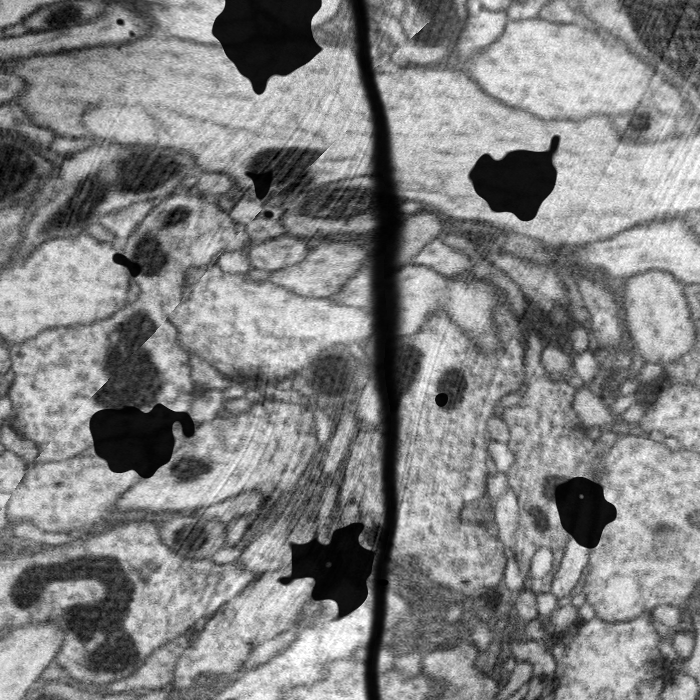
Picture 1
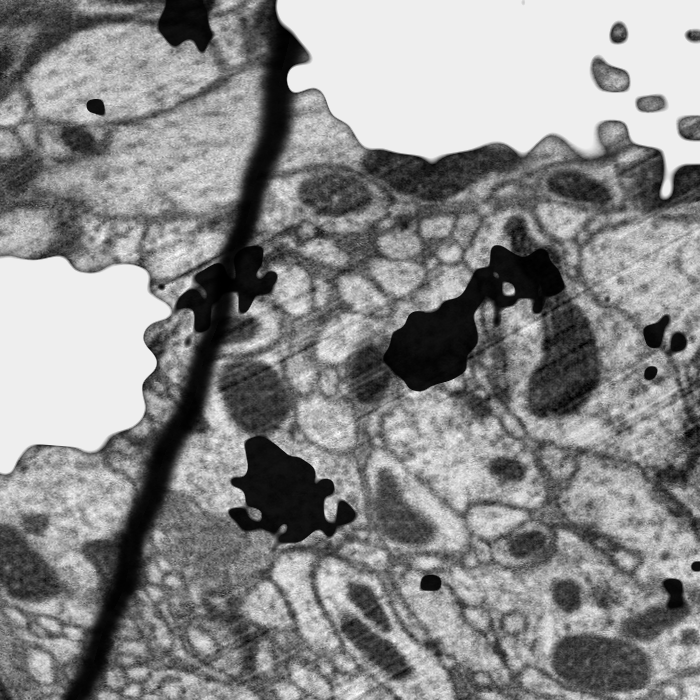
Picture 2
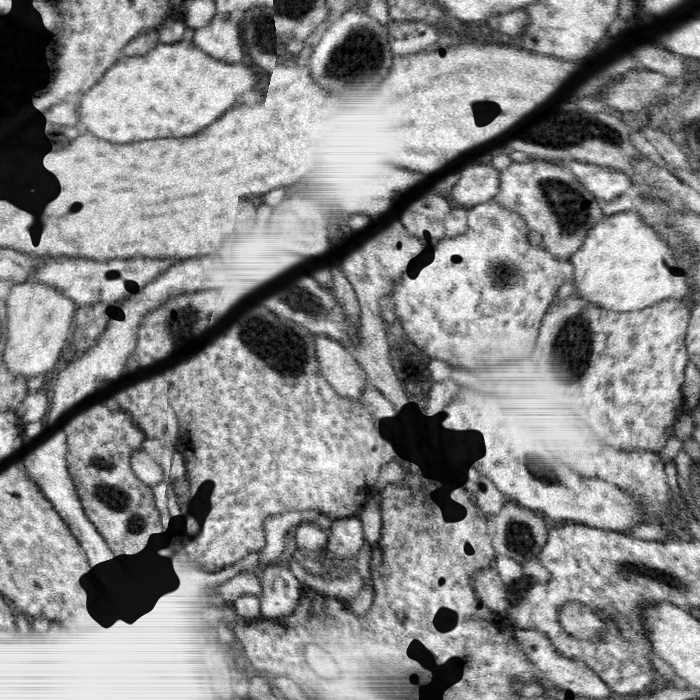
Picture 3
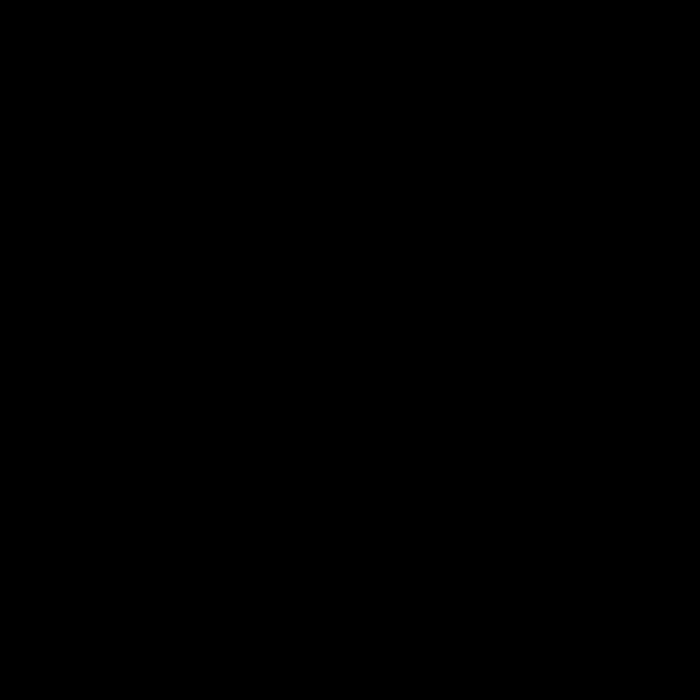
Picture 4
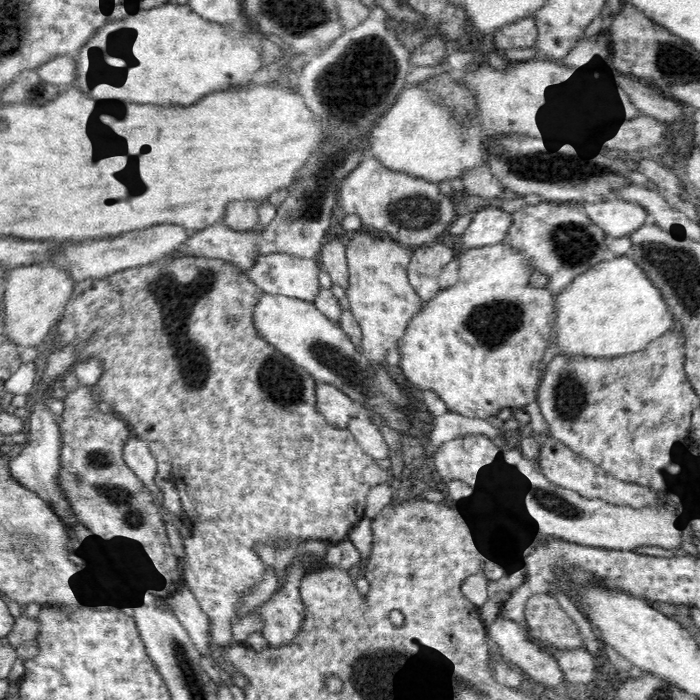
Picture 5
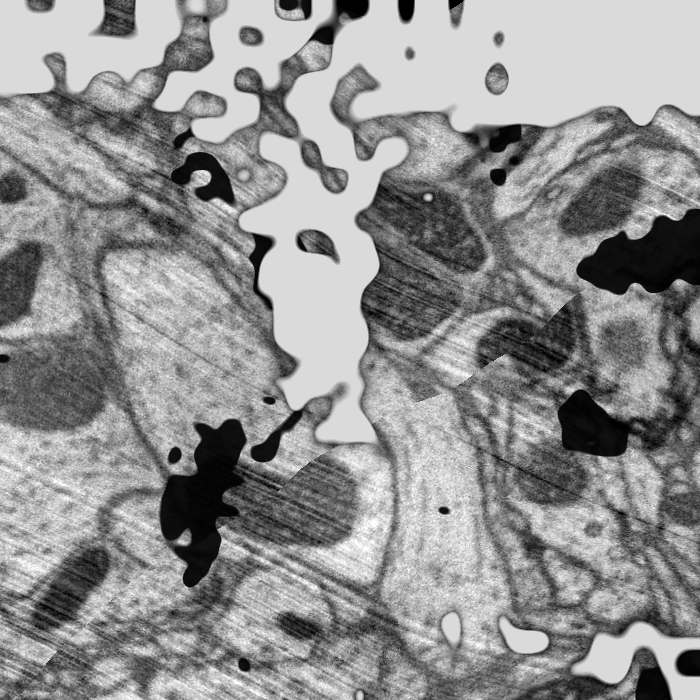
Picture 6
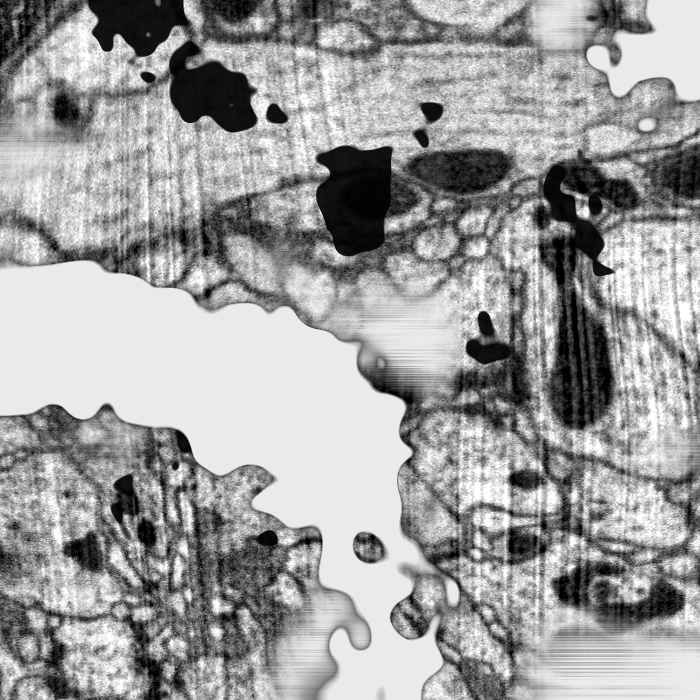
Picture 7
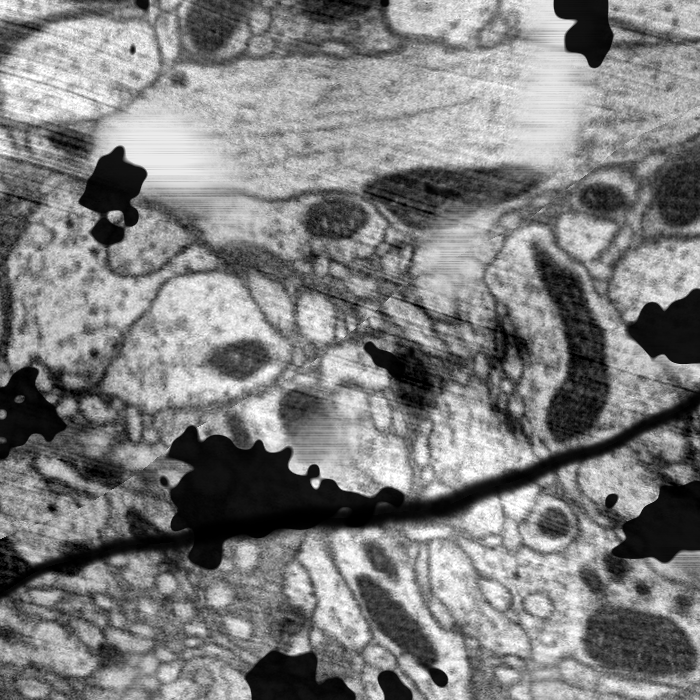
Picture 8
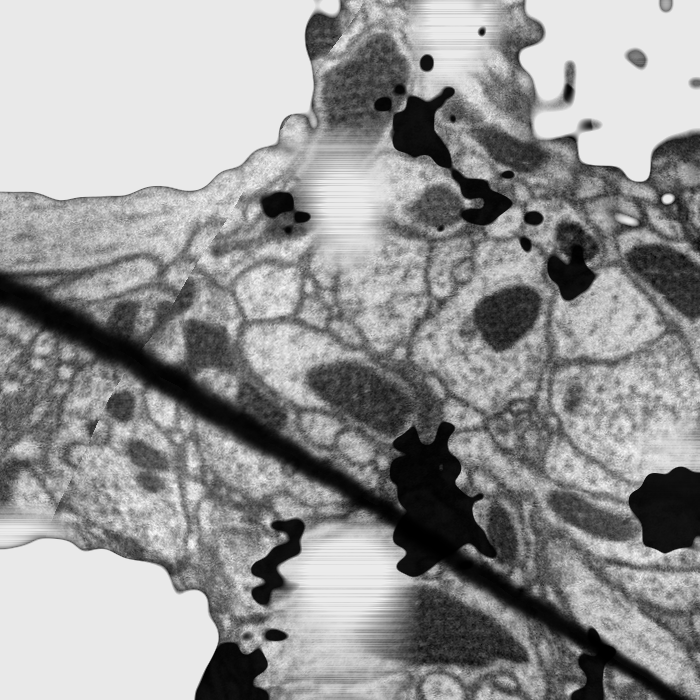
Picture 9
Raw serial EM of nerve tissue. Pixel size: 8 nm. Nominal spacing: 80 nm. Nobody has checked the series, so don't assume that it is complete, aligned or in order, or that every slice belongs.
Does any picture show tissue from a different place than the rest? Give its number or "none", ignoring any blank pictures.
6

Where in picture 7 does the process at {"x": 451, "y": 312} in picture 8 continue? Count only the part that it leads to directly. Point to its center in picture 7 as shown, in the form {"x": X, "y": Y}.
{"x": 417, "y": 279}

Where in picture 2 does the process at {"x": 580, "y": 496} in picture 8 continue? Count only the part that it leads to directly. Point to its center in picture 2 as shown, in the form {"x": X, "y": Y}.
{"x": 560, "y": 464}

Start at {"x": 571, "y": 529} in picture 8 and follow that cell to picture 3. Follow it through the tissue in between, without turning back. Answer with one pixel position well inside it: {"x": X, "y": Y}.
{"x": 519, "y": 533}

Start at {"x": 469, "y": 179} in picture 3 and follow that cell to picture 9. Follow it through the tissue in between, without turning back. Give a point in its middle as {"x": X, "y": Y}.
{"x": 509, "y": 218}

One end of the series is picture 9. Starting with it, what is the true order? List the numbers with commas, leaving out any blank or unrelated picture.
9, 5, 3, 1, 7, 2, 8

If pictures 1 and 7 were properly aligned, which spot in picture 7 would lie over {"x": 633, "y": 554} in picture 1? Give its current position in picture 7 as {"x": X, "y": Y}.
{"x": 62, "y": 562}

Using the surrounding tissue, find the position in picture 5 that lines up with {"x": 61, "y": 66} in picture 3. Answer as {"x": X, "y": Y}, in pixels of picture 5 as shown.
{"x": 45, "y": 21}

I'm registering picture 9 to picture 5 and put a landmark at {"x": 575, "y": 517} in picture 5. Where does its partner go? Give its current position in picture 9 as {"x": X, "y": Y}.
{"x": 582, "y": 520}

